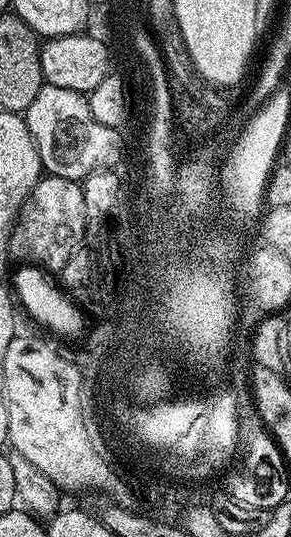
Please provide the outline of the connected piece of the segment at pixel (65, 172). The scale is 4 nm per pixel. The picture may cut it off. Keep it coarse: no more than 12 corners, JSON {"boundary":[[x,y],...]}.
{"boundary":[[44,84],[25,111],[47,174],[111,168],[121,134],[80,91]]}

